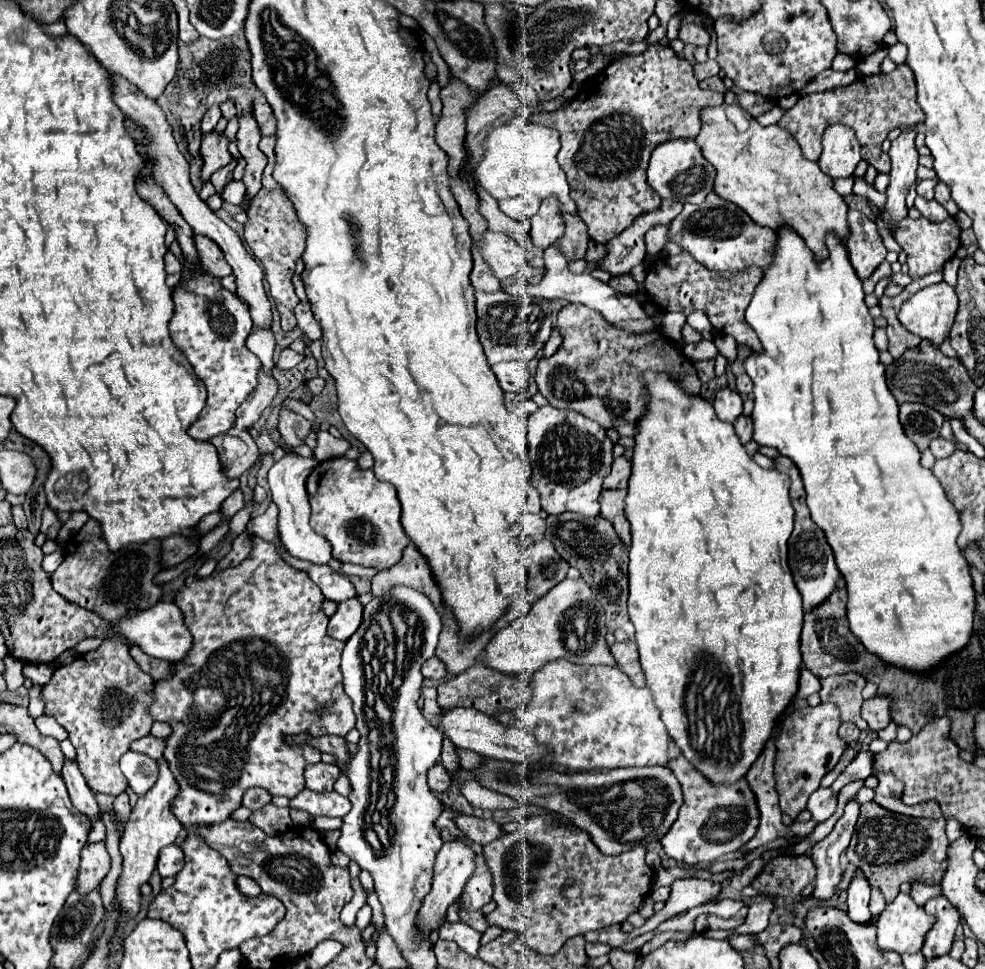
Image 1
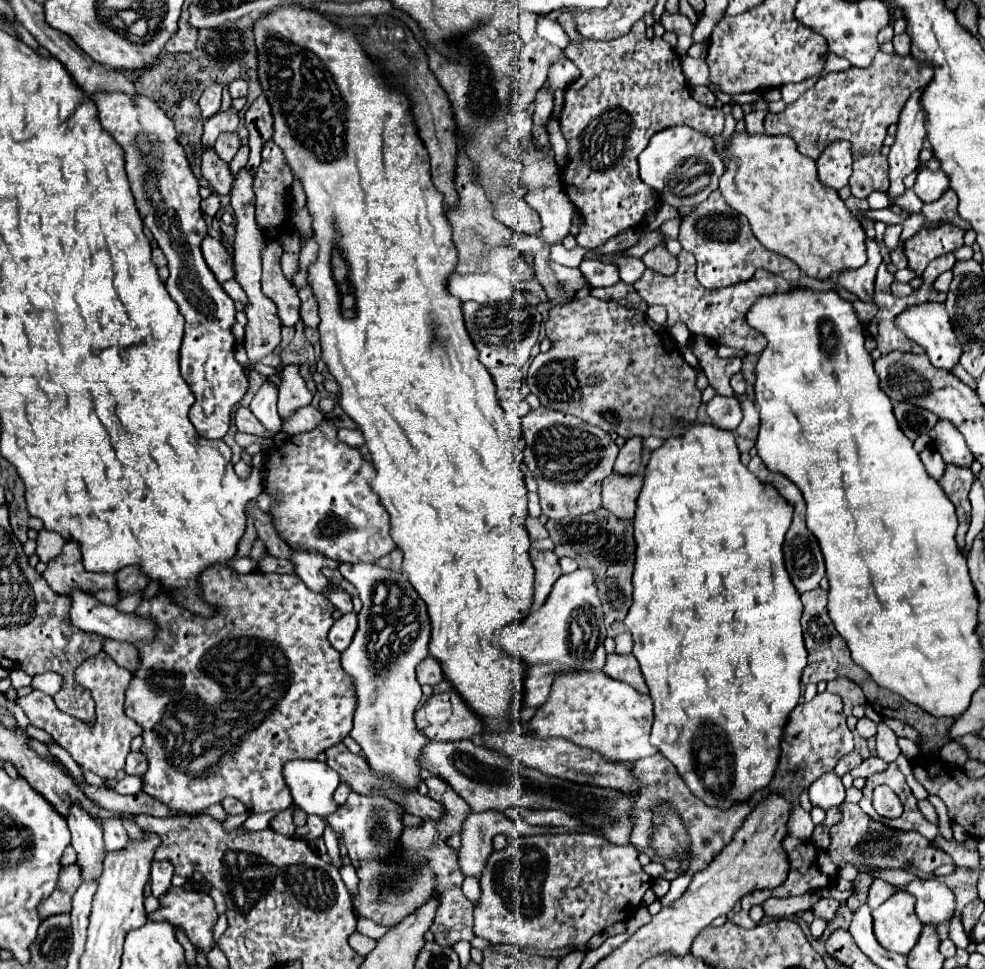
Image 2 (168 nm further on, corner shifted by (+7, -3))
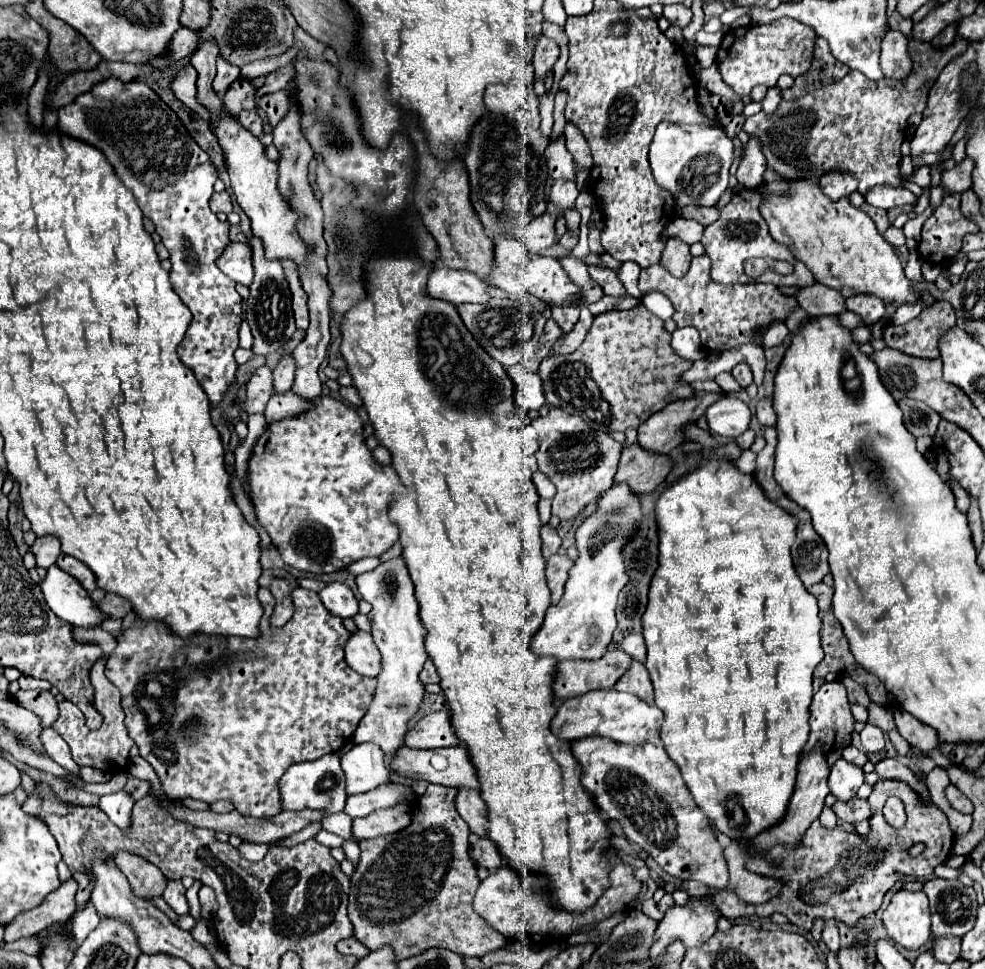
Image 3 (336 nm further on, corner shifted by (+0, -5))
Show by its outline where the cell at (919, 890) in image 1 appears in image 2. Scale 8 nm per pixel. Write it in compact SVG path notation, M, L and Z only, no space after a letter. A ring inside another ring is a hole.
M914 879L906 891L916 897L916 915L924 925L948 923L956 909L954 891L936 879Z

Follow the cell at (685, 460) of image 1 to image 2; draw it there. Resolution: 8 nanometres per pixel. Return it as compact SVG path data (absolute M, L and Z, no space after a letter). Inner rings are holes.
M692 425L684 437L670 437L660 449L656 449L646 467L644 487L638 497L634 517L636 537L636 573L634 573L634 603L626 617L626 627L634 639L634 657L640 663L646 685L650 687L650 699L654 701L654 725L650 743L676 767L688 789L704 801L708 807L728 811L734 803L750 801L756 791L768 787L776 773L776 761L780 759L780 741L788 723L790 711L800 699L800 677L806 667L806 647L802 635L802 601L800 593L792 585L782 557L784 535L792 523L792 505L780 499L774 487L760 483L742 463L734 441L734 433L718 429L714 425Z

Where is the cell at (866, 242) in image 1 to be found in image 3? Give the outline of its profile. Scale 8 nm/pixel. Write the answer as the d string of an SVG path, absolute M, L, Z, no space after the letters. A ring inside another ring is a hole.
M859 293L859 297L847 297L845 305L849 311L861 315L865 325L873 325L885 315L883 301L879 301L879 297L865 297L865 293Z

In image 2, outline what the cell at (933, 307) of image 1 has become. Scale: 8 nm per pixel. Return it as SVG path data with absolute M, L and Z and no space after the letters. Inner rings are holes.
M922 303L922 305L916 305L916 307L910 307L908 311L904 311L904 315L898 315L896 319L896 325L912 339L916 341L920 347L924 347L924 351L928 353L930 361L934 367L938 369L946 369L946 371L952 371L960 357L962 357L962 345L960 341L956 339L954 335L954 329L950 325L950 319L948 319L948 313L944 309L942 303Z

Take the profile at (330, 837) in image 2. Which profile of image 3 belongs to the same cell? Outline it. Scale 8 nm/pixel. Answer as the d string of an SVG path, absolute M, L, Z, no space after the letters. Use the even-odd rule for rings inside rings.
M335 753L323 755L315 761L307 763L295 763L279 781L281 787L281 801L283 809L299 811L299 809L313 809L313 811L325 811L325 815L335 815L345 809L345 777L343 769L339 765L339 757Z

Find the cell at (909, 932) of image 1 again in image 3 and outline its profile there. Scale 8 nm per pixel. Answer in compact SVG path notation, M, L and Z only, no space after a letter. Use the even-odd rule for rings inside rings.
M897 891L883 911L883 925L889 939L905 949L919 949L931 939L929 903L923 891Z

